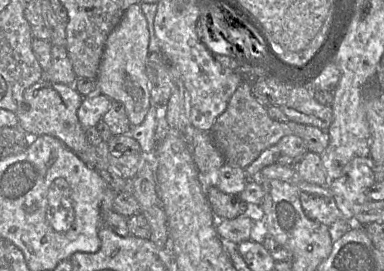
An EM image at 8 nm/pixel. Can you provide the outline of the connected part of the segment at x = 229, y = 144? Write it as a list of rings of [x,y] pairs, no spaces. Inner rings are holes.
[[[242,81],[232,95],[226,110],[216,119],[210,135],[224,156],[225,162],[245,169],[267,148],[276,145],[287,135],[303,139],[307,151],[321,155],[329,144],[329,134],[312,125],[293,121],[279,122],[272,119],[267,107],[261,104],[252,93],[252,84]]]

